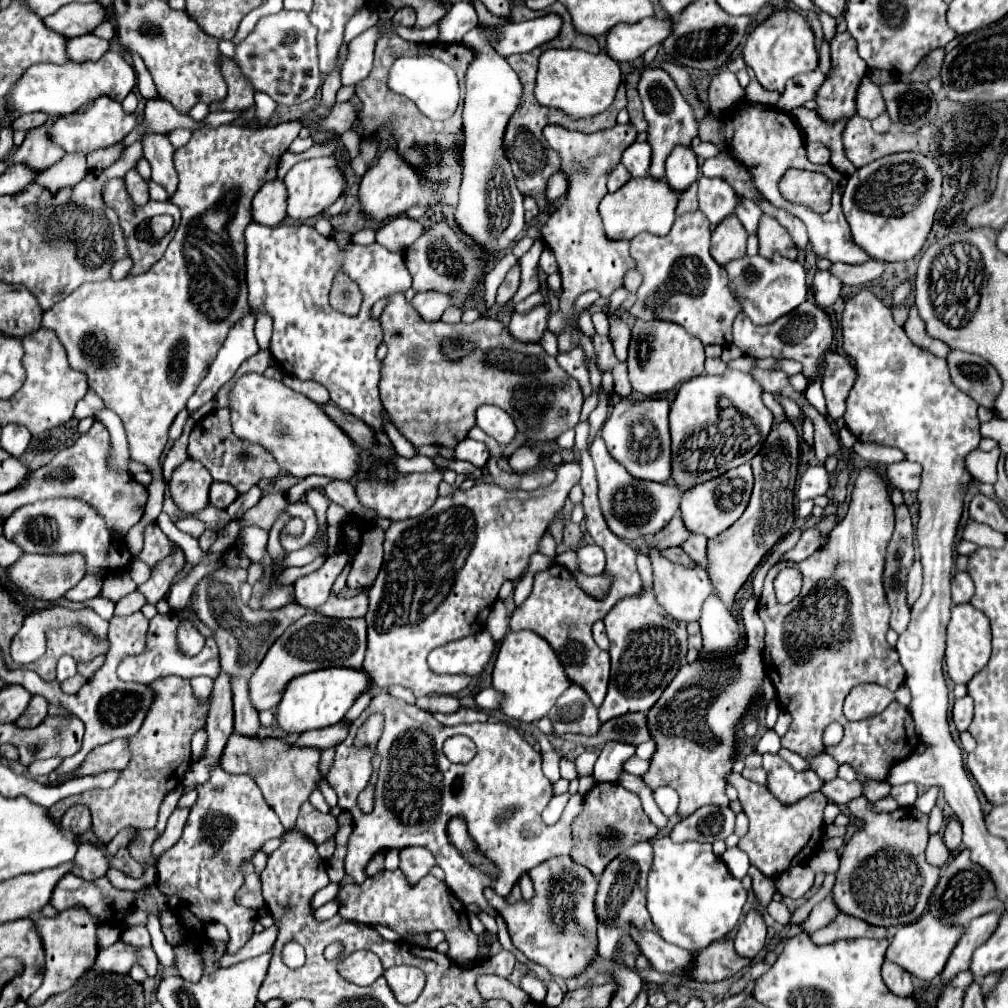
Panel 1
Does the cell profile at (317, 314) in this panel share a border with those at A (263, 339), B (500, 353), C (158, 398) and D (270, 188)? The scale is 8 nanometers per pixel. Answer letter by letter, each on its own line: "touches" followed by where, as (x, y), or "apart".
A: touches (271, 326)
B: touches (378, 386)
C: touches (244, 269)
D: touches (266, 224)

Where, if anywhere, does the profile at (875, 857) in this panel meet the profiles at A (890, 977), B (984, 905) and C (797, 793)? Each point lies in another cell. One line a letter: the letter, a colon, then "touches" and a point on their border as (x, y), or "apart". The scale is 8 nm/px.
A: apart
B: touches (933, 889)
C: apart

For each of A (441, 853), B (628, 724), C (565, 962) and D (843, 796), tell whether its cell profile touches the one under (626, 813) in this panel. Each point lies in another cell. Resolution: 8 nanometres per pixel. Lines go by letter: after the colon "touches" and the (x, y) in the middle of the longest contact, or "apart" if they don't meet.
A: touches (573, 825)
B: apart
C: touches (583, 866)
D: apart

